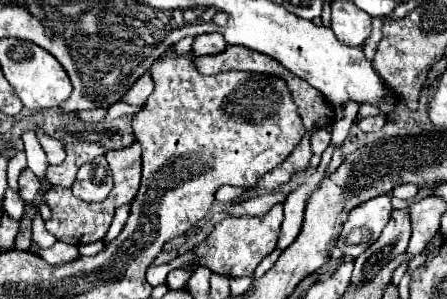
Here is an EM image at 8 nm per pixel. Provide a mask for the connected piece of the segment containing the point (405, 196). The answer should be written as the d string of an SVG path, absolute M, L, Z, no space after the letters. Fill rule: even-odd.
M401 184L401 186L395 186L393 188L393 196L401 198L401 200L407 200L407 202L415 200L417 194L419 194L419 188L413 186L413 184Z

